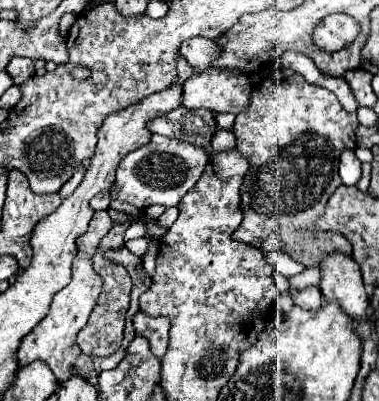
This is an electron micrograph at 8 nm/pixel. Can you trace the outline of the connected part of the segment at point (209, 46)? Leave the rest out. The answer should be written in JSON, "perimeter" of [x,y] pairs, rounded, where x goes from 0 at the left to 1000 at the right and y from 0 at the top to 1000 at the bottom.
{"perimeter":[[[541,95],[493,100],[478,115],[478,135],[493,150],[557,150],[557,145],[567,145],[567,105],[562,100],[541,100]]]}

